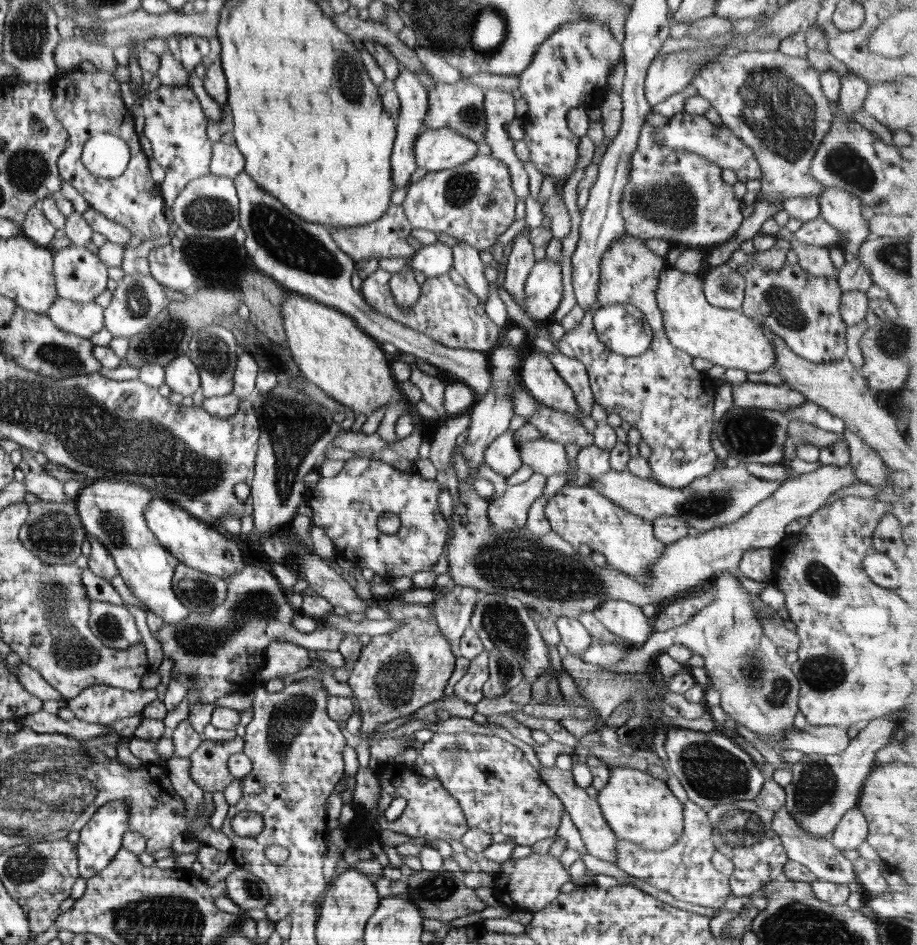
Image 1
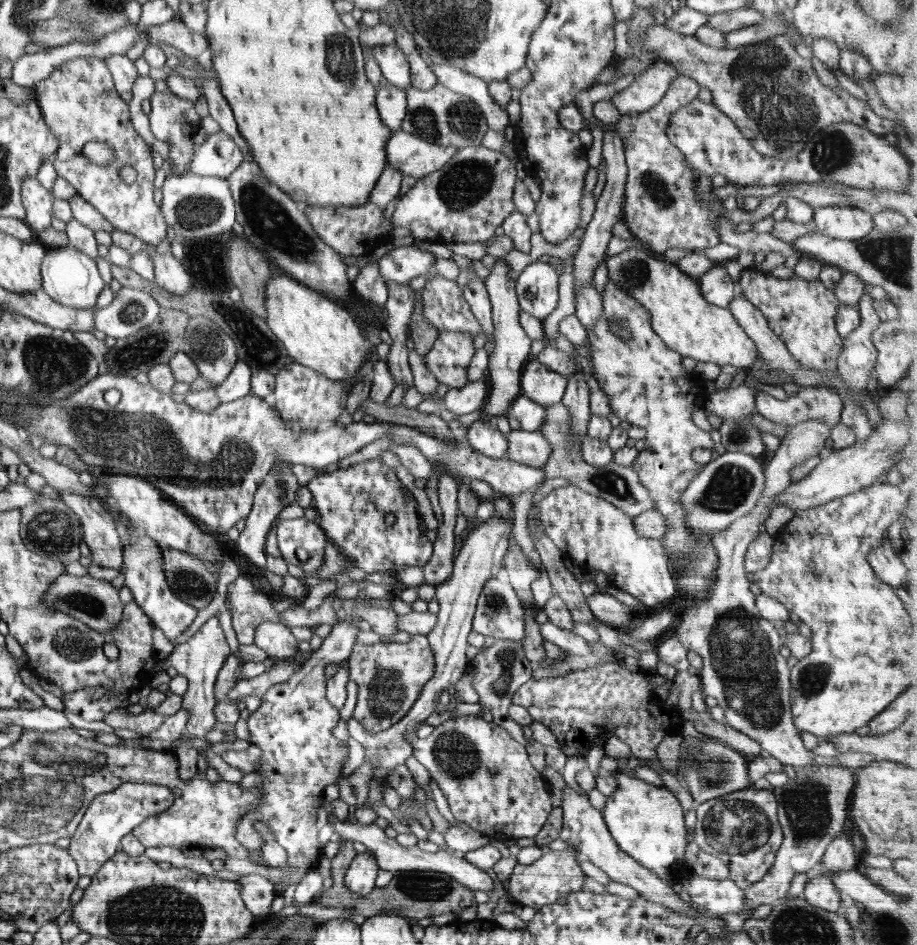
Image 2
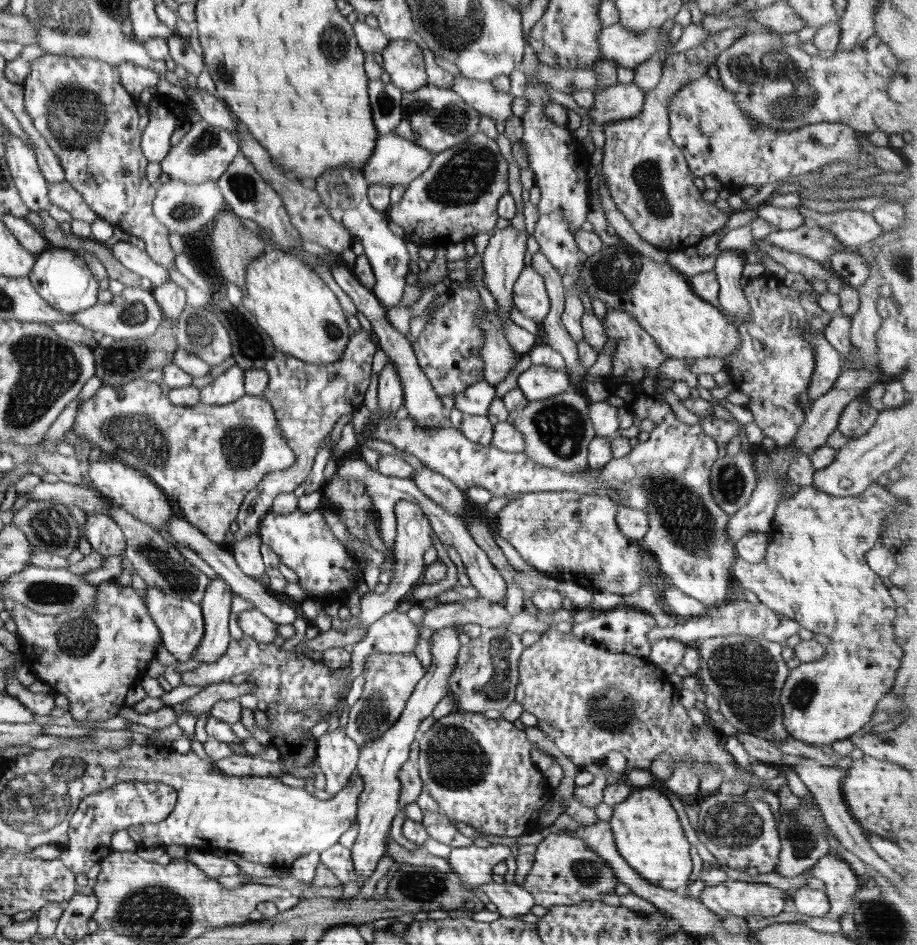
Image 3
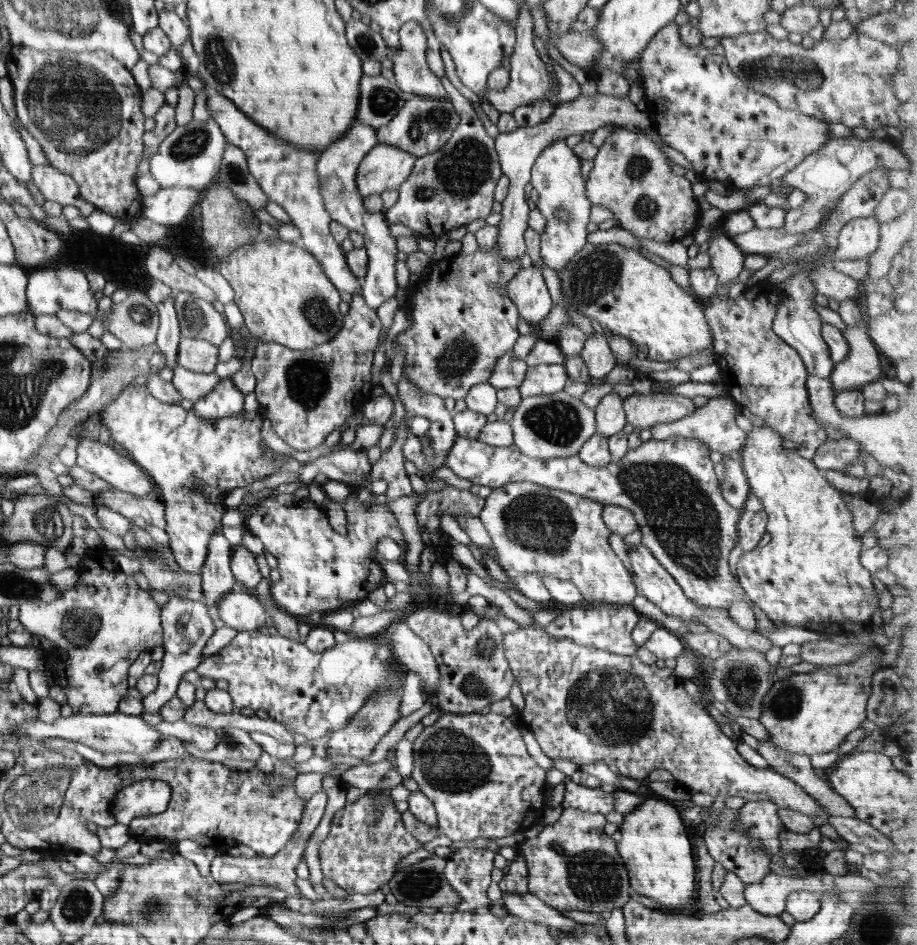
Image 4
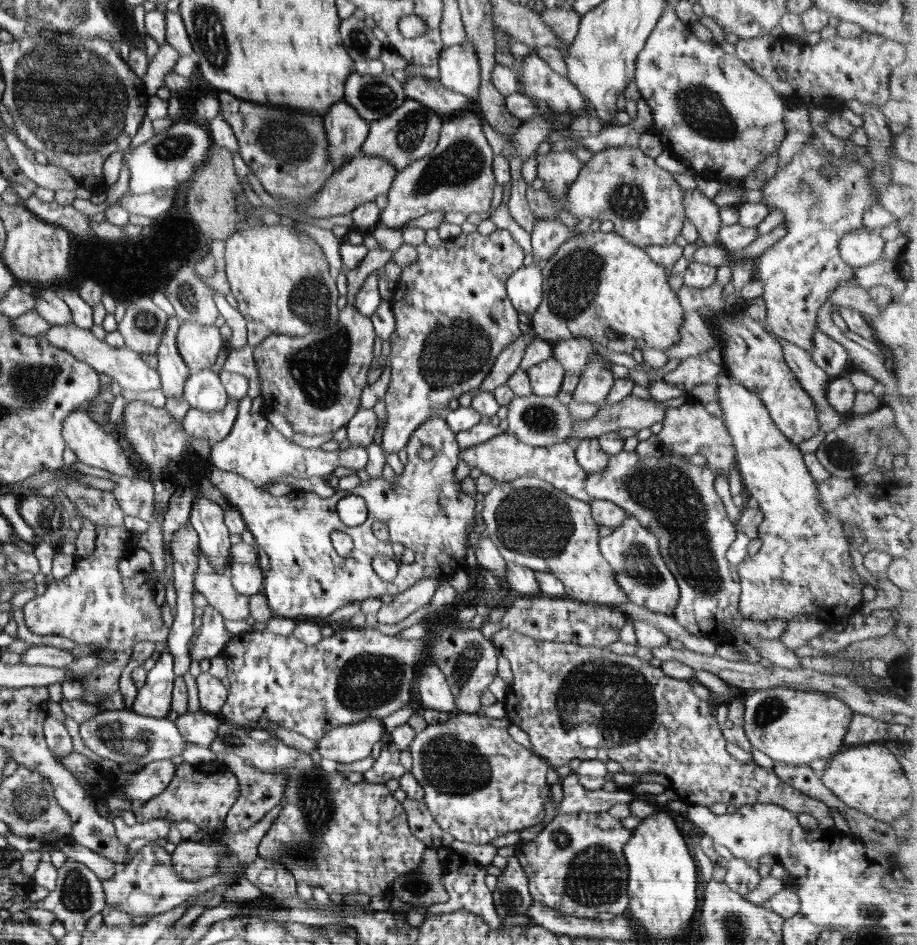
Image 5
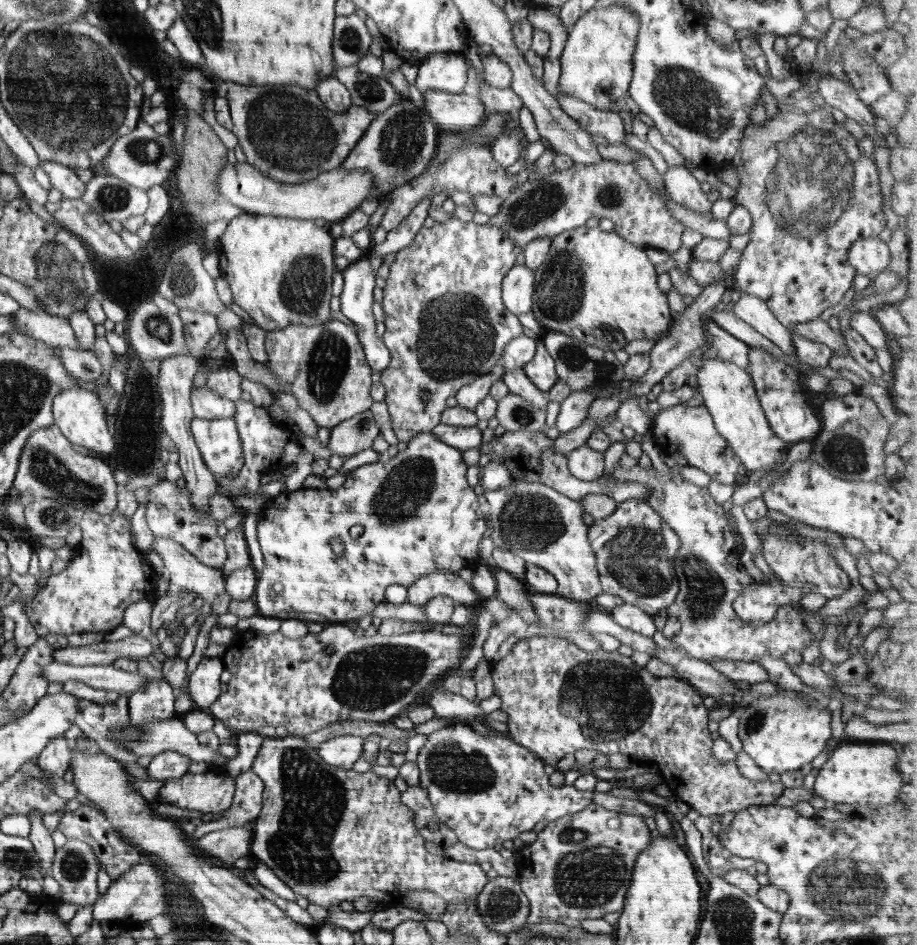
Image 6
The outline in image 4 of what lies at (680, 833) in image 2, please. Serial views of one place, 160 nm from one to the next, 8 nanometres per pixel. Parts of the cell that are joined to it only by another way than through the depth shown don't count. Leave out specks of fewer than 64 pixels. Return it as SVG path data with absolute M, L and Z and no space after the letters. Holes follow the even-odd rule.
M655 796L624 814L617 833L617 849L629 874L631 892L656 901L655 909L674 912L694 902L698 887L696 863L684 820L675 803Z

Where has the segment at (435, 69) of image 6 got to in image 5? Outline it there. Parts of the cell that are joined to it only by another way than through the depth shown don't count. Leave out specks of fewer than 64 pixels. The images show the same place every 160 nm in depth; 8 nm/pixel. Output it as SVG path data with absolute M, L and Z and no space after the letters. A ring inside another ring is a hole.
M470 39L444 49L438 59L440 84L476 100L480 86L480 67Z

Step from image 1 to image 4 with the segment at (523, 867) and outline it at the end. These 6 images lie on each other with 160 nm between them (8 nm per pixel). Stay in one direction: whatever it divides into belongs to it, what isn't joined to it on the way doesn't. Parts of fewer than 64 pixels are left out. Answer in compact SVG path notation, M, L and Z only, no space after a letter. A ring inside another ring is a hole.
M569 807L563 809L561 817L554 824L545 825L537 836L521 842L517 849L527 864L529 892L556 911L598 912L607 917L615 908L622 909L628 904L633 898L629 874L617 849L617 836L606 834L606 825L603 814Z

